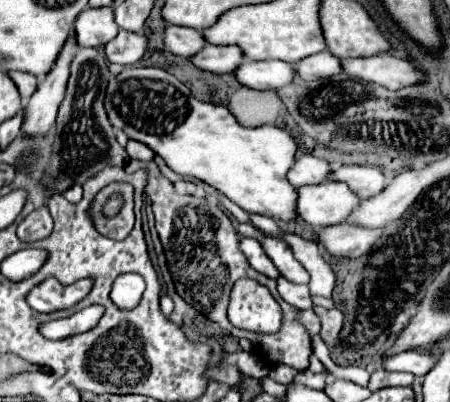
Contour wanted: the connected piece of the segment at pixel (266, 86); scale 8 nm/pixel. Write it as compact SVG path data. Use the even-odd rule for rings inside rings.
M263 60L243 62L241 68L233 70L233 76L241 86L253 90L277 90L295 78L295 70L291 64L281 60Z

